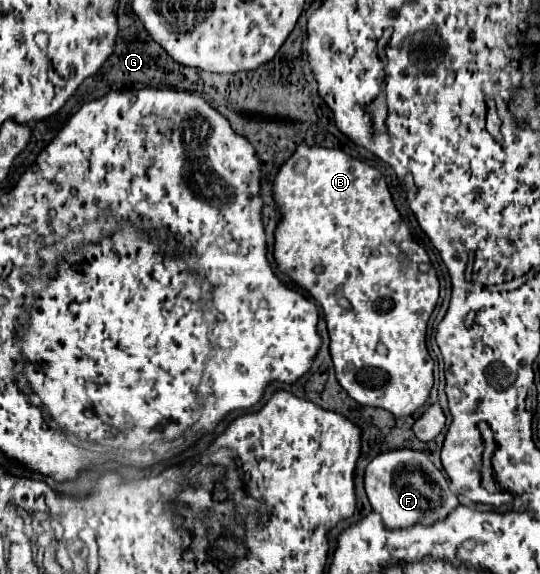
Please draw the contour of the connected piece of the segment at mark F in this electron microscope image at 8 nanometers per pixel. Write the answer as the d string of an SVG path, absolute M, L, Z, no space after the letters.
M402 448L378 454L366 466L364 484L372 510L382 516L382 524L388 530L404 530L414 524L432 526L458 506L458 498L450 492L446 476L420 450Z

